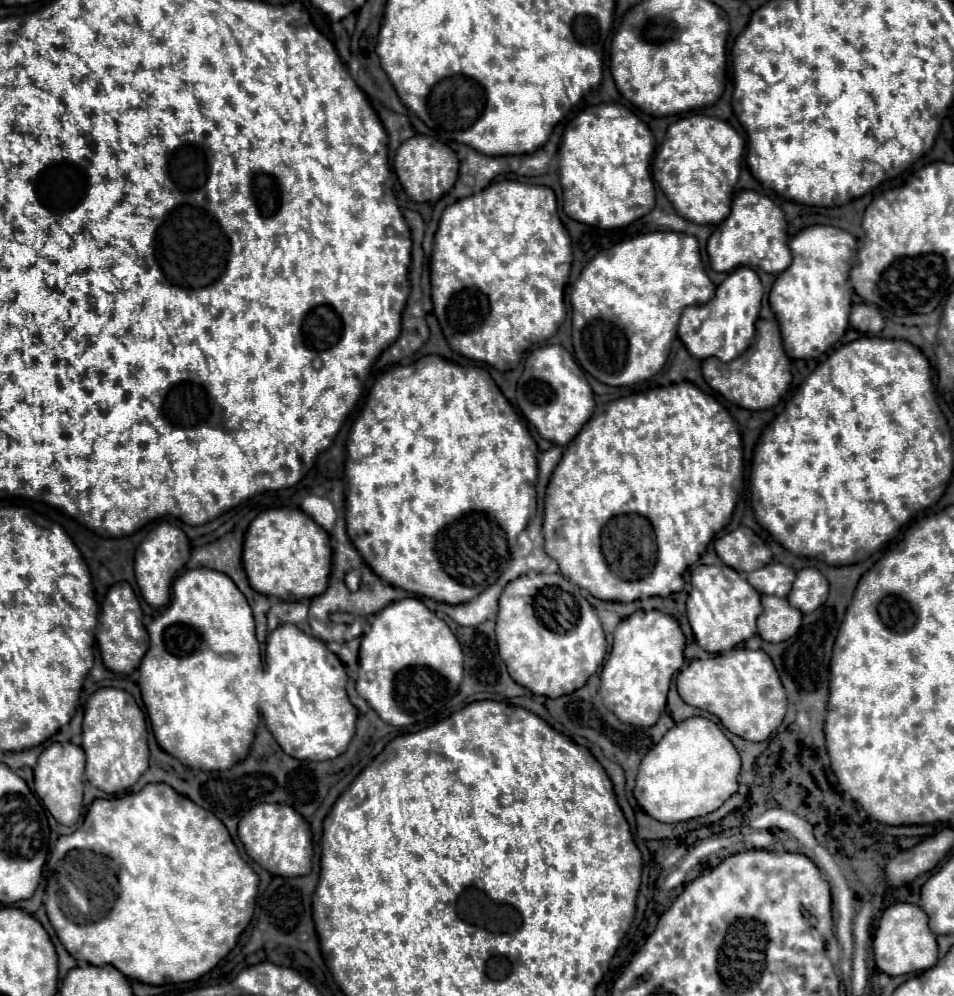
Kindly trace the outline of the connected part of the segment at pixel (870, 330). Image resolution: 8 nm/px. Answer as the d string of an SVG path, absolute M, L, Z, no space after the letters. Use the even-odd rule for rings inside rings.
M856 304L850 314L850 326L862 334L878 336L884 328L884 318L880 316L878 308L872 304Z

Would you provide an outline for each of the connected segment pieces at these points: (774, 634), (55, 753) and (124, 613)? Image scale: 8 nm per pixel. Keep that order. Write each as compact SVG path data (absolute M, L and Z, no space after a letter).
M762 596L764 612L758 618L758 634L766 642L784 642L792 638L802 622L802 612L778 596Z
M50 744L38 758L34 766L34 790L42 798L50 814L64 826L74 826L80 820L82 812L82 776L84 776L84 750L74 744Z
M118 582L108 590L108 598L102 604L102 612L96 626L96 642L102 654L102 662L108 670L128 674L138 668L142 656L148 650L148 632L142 624L142 608L128 582Z

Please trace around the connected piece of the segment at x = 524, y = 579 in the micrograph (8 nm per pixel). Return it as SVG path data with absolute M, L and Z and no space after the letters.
M530 571L517 577L506 584L504 592L499 598L498 620L496 620L496 638L498 638L498 650L500 658L508 666L508 674L514 682L528 688L536 696L548 696L558 698L564 694L572 694L574 690L582 688L586 680L598 670L598 666L604 662L606 656L606 638L600 624L600 618L596 610L588 604L586 598L580 598L580 612L570 610L570 628L566 630L548 630L548 618L536 616L536 592L538 588L550 588L546 586L546 576L555 575L563 577L560 572L546 573Z

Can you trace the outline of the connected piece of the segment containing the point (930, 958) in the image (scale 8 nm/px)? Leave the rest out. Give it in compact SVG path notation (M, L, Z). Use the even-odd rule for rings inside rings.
M902 902L886 908L874 936L874 956L876 966L890 976L922 972L932 968L938 962L938 944L936 936L928 928L926 914L922 914L922 908Z

